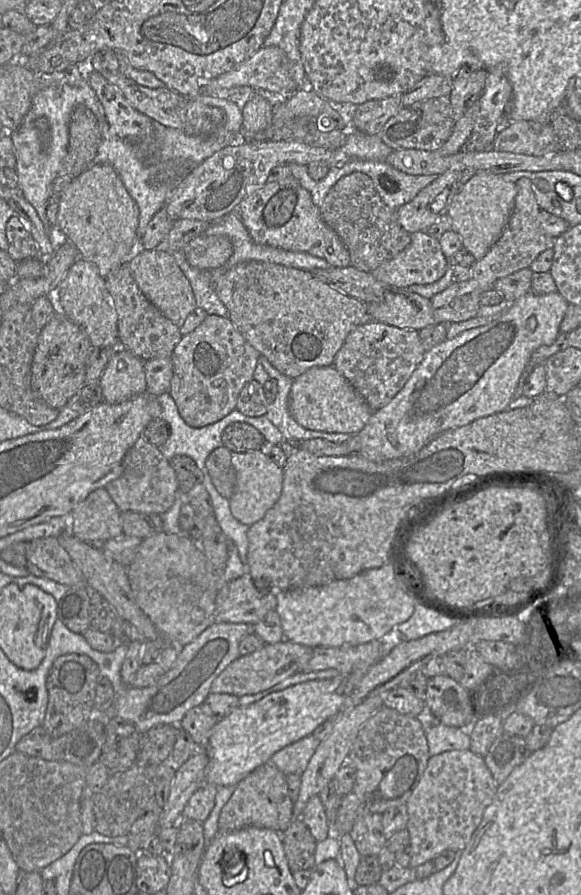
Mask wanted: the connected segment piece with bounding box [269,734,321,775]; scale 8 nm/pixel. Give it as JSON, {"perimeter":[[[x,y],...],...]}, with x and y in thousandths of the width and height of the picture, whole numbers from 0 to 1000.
{"perimeter":[[[535,820],[475,840],[463,851],[491,866],[518,865],[551,829]]]}

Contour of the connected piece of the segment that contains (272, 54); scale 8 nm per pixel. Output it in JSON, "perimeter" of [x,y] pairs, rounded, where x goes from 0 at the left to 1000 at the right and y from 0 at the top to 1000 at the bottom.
{"perimeter":[[[477,51],[454,53],[417,69],[410,75],[384,82],[344,97],[346,106],[370,106],[382,99],[408,96],[429,96],[441,101],[466,101],[470,103],[506,104],[511,94],[504,87],[504,77],[491,58]]]}

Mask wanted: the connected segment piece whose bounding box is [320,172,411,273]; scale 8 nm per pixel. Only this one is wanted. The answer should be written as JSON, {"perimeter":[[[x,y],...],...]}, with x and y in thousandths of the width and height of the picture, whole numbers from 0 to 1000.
{"perimeter":[[[621,192],[589,198],[566,213],[551,239],[573,256],[602,283],[604,297],[640,304],[661,293],[678,288],[706,273],[706,261],[687,250],[682,236],[659,227],[642,202]]]}

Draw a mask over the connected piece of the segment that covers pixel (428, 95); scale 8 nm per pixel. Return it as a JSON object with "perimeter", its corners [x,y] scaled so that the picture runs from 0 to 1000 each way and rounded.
{"perimeter":[[[738,83],[688,106],[694,120],[747,109],[769,109],[778,102],[780,86]]]}

